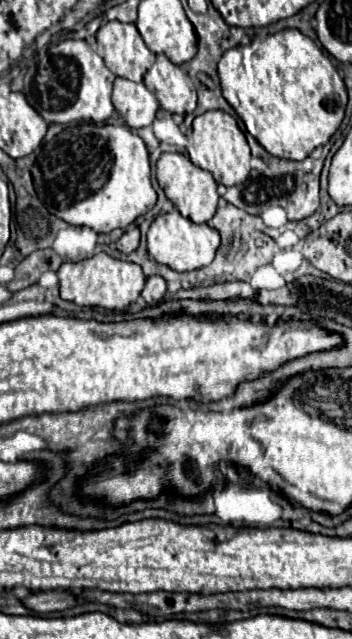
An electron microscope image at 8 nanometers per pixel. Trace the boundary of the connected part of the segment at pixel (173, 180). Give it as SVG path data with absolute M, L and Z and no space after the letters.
M162 154L156 164L156 178L160 188L166 192L168 200L178 208L178 212L192 222L208 222L216 214L218 190L210 172L198 168L184 154Z

